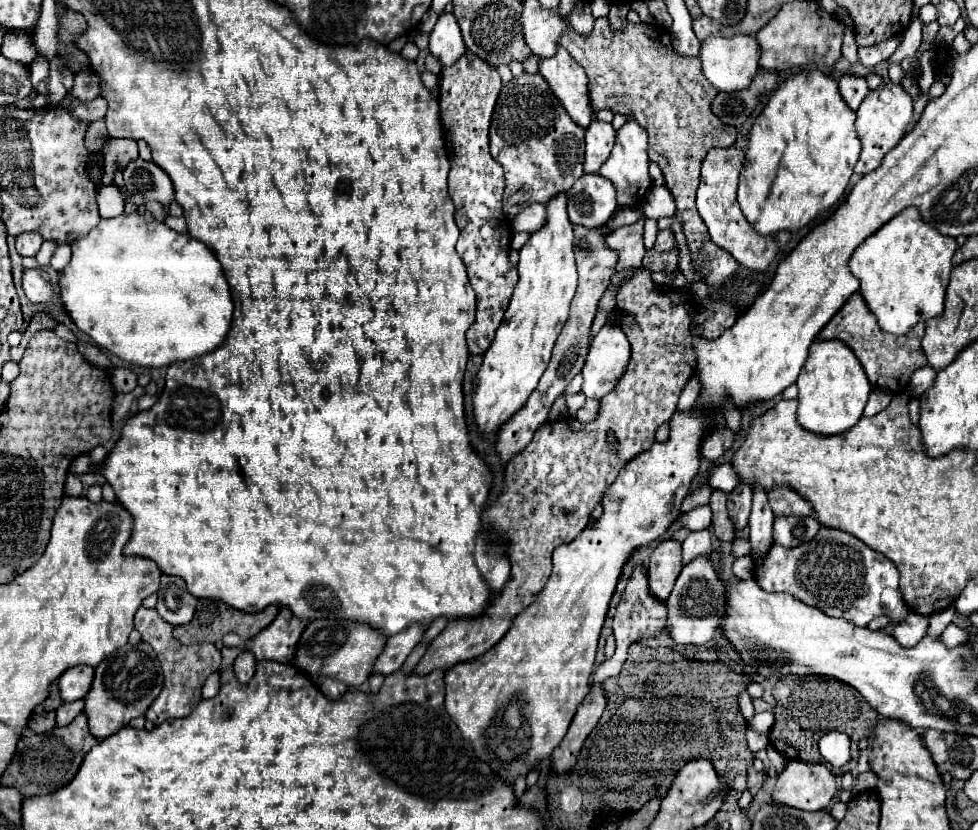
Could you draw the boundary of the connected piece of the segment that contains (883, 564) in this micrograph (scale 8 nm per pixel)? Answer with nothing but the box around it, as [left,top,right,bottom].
[755,528,909,626]

